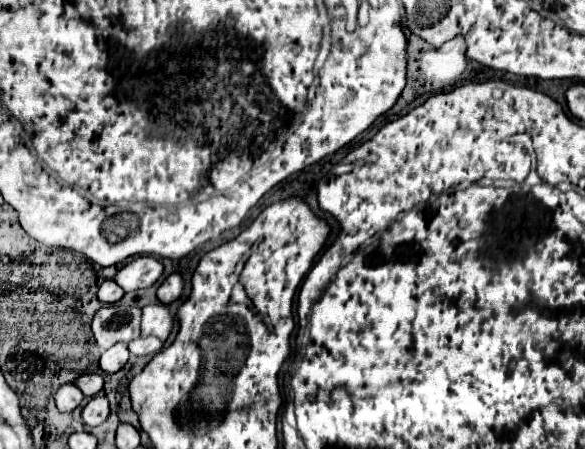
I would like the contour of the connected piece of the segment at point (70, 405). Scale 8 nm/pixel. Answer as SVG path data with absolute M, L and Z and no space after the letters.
M65 383L57 389L55 393L55 401L57 401L57 409L59 411L75 411L81 403L83 403L83 393L81 389L77 389L75 383Z

